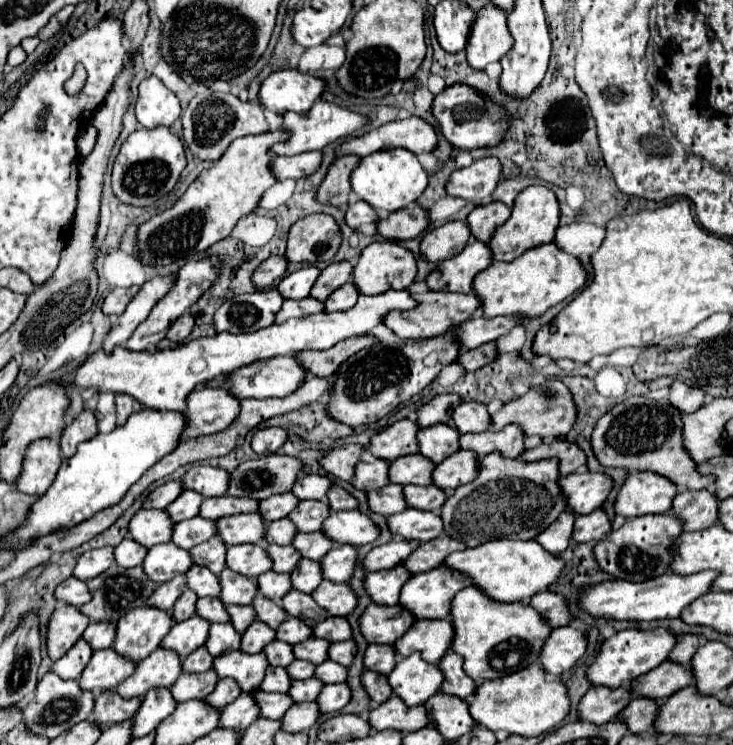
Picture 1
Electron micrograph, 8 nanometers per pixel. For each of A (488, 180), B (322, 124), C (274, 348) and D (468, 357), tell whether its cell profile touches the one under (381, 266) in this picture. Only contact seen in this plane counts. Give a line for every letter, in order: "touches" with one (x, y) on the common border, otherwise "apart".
A: apart
B: apart
C: touches (384, 292)
D: apart

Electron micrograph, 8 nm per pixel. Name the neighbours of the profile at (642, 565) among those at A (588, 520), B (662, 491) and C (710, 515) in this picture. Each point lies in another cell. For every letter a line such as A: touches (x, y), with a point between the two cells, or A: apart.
A: touches (605, 535)
B: touches (648, 514)
C: touches (679, 519)

